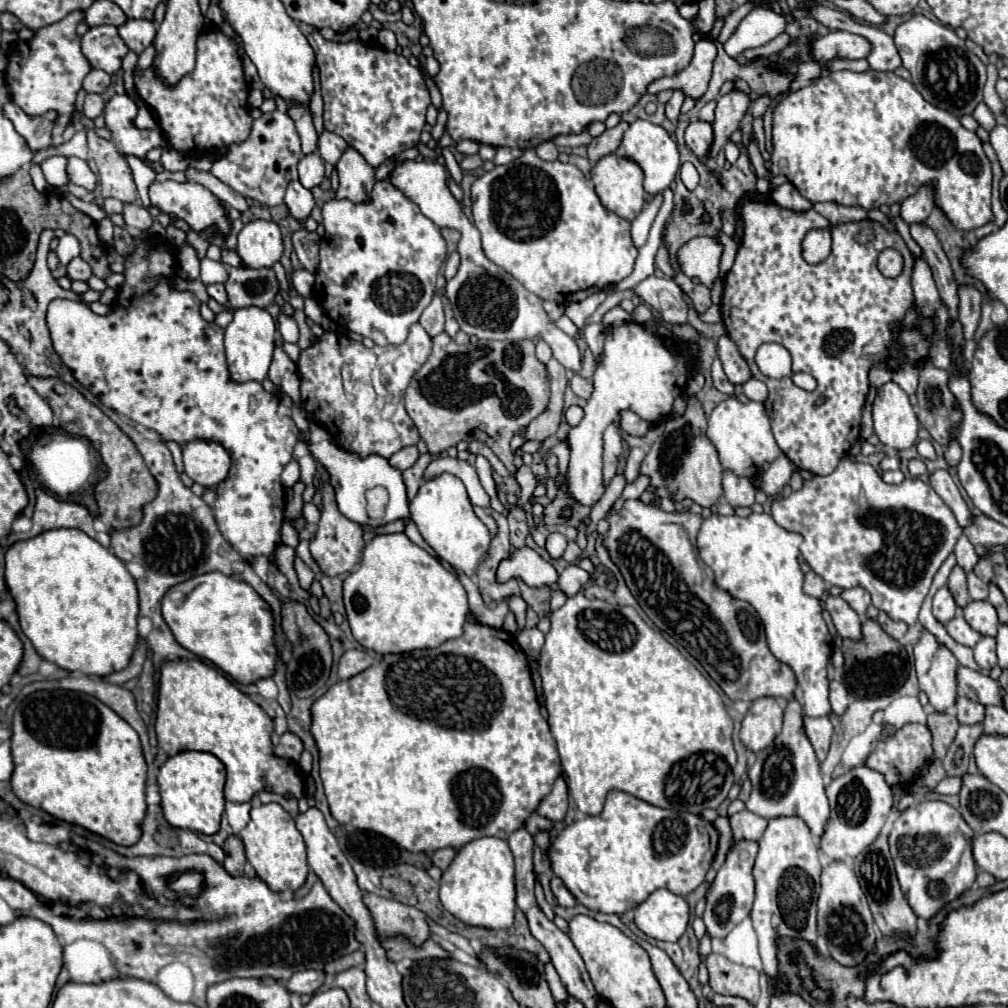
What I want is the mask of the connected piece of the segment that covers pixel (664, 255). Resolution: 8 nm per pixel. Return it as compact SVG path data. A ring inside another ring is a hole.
M662 246L662 248L658 250L658 254L656 254L656 266L658 266L666 276L672 276L672 274L674 274L672 266L668 264L668 252L666 252L664 246Z

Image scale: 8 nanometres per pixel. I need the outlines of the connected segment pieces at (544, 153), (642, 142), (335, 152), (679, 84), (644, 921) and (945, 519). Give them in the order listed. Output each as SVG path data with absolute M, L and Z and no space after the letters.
M552 140L542 142L540 146L536 146L536 154L538 154L542 160L556 160L556 158L558 158L558 150L556 150L556 146L554 146Z
M636 120L634 124L630 124L630 128L628 128L628 132L624 134L624 140L622 140L622 152L626 154L626 158L634 160L642 168L644 190L648 194L656 194L656 192L666 190L680 170L678 144L670 138L670 134L666 132L664 126L654 124L650 120Z
M324 130L322 134L318 134L318 154L324 162L336 164L344 150L346 150L346 142L340 136L336 136L334 132Z
M700 40L696 44L692 62L682 72L678 72L676 76L654 80L648 86L648 94L658 94L658 92L668 90L668 88L672 88L672 90L678 88L686 96L692 96L698 100L708 88L714 58L716 58L716 44L712 40Z
M666 888L652 892L642 904L634 908L636 926L656 940L676 942L688 926L688 904L682 896Z
M844 456L832 474L812 476L790 496L776 496L772 500L772 518L782 528L802 534L804 542L800 552L804 560L828 584L840 588L866 588L872 594L872 604L876 608L886 612L892 620L904 620L910 626L918 622L918 612L930 590L934 574L954 550L954 544L962 534L952 510L930 484L920 478L906 478L898 486L886 484L874 466L856 462L850 456Z

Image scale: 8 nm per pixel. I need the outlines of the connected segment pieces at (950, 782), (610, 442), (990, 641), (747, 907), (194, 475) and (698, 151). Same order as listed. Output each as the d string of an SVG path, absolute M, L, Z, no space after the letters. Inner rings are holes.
M946 776L934 790L936 790L938 794L958 794L958 792L960 792L960 784L962 784L960 778L950 778L950 776Z
M616 420L604 430L604 484L608 484L610 478L616 474L620 454L622 454L622 434L620 422Z
M982 636L980 642L974 646L974 658L980 668L992 668L996 666L996 638Z
M740 840L736 842L718 870L714 882L706 890L706 912L704 912L704 924L710 936L726 936L740 920L746 918L746 914L752 910L754 902L754 880L752 880L752 864L758 854L758 842L754 840Z
M192 440L182 446L186 474L202 486L218 486L230 468L226 448L214 440Z
M692 120L686 128L686 146L696 154L696 158L704 160L708 156L710 144L712 144L712 126L704 120Z

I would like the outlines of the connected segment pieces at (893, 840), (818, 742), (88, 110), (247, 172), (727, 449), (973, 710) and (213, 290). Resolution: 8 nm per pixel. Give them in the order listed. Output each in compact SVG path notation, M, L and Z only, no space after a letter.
M922 800L920 804L900 812L888 836L888 844L898 882L916 916L924 920L932 918L946 902L972 886L976 878L972 838L974 832L964 822L962 814L946 802Z
M804 716L804 730L806 736L810 738L818 760L822 762L828 756L828 748L830 748L830 738L832 738L832 724L830 720L824 718L812 718L812 716Z
M86 94L84 100L84 116L94 120L96 116L100 116L104 110L104 98L100 94Z
M274 110L254 120L250 136L240 144L230 144L228 152L214 162L210 172L230 188L240 192L244 198L252 198L266 206L278 206L284 200L284 190L288 182L298 178L296 164L300 158L300 138L292 118L284 112Z
M728 398L724 402L720 402L712 414L708 416L708 432L706 436L712 440L712 444L716 446L718 454L720 454L720 462L724 470L732 470L738 476L746 476L746 478L754 478L764 462L770 464L772 460L776 460L782 450L778 448L772 430L770 430L770 418L764 410L762 402L746 402L742 404L738 398Z
M966 696L956 698L956 718L960 724L976 724L984 720L984 706Z
M208 284L208 296L214 298L218 304L226 304L226 290L224 284Z

